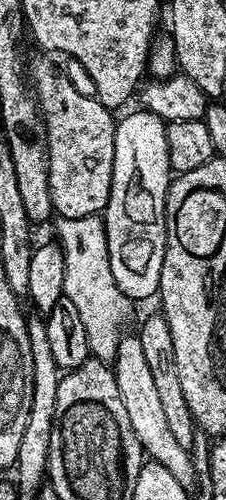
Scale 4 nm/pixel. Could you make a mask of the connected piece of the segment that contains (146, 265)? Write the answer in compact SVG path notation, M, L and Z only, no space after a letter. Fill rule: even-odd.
M135 109L116 124L114 173L108 206L102 212L110 273L129 300L148 299L160 290L162 261L166 257L166 197L170 176L170 153L166 149L166 123L154 113Z

